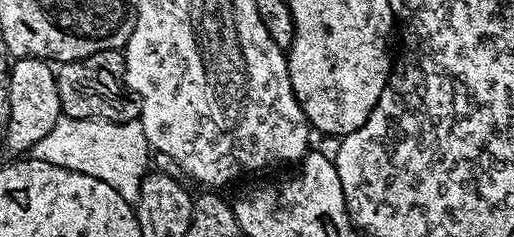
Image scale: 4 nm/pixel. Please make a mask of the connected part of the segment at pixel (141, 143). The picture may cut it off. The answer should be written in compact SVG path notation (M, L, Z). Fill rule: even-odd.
M61 118L55 123L53 130L49 130L49 134L45 134L45 138L41 138L41 142L37 142L31 147L29 156L32 160L49 162L53 166L61 166L65 170L73 170L81 174L89 174L93 178L101 178L101 182L109 182L109 186L113 186L113 190L117 190L117 194L121 194L121 198L135 202L139 198L143 177L149 171L147 152L149 153L149 145L145 138L145 130L139 120L114 124L108 120Z

